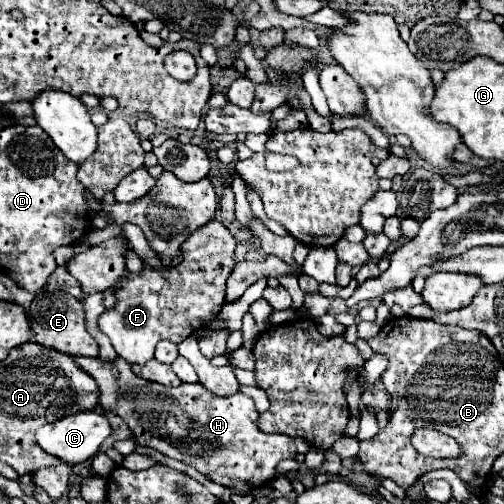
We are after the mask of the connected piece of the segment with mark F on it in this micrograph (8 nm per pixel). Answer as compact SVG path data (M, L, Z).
M214 218L200 226L190 240L186 240L184 260L176 268L156 272L146 266L142 274L128 274L118 284L116 308L106 310L98 318L100 330L112 340L116 354L130 364L142 366L154 358L154 348L160 340L166 338L174 344L180 344L202 324L210 322L224 304L226 278L236 266L234 250L236 238L230 234L224 222Z

